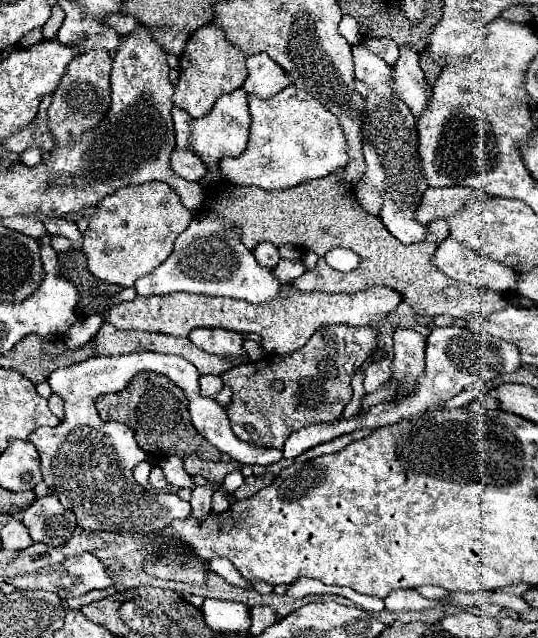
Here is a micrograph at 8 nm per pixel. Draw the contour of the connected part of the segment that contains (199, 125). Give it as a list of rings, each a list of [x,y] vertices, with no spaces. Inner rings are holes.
[[[235,89],[229,95],[221,95],[211,113],[207,113],[201,119],[193,119],[193,149],[201,157],[209,157],[215,161],[221,161],[223,157],[237,157],[247,147],[247,135],[249,135],[249,109],[247,109],[247,93],[243,89]]]

